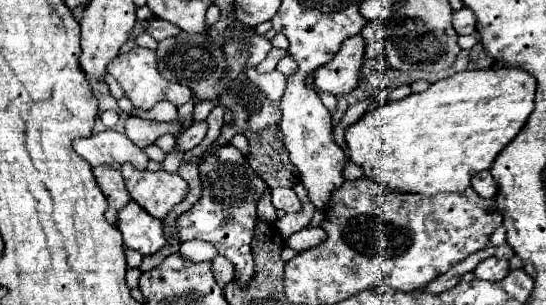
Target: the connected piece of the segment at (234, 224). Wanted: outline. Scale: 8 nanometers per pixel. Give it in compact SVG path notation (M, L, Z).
M218 147L208 161L210 171L206 173L206 161L200 165L200 177L202 177L202 195L192 205L192 209L184 211L178 217L178 229L180 229L180 241L188 239L204 239L210 241L218 253L222 253L234 267L236 267L236 281L240 285L246 285L252 279L254 273L254 255L250 249L250 241L254 235L254 223L258 219L256 215L256 201L260 199L266 183L252 173L246 157L234 147Z

